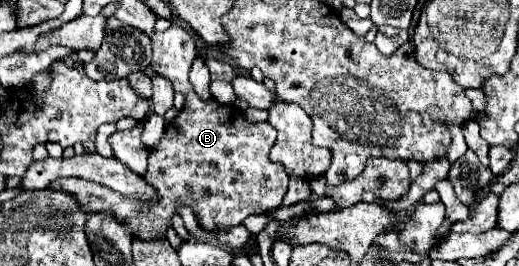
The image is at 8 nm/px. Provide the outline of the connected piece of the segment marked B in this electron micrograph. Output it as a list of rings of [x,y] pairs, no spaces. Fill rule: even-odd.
[[[173,25],[163,33],[155,33],[151,39],[153,39],[153,61],[151,61],[153,71],[169,79],[175,91],[185,93],[185,109],[181,109],[179,115],[167,125],[159,147],[155,147],[153,153],[149,155],[149,169],[147,169],[145,181],[157,191],[157,199],[153,199],[153,203],[141,203],[141,199],[125,199],[123,195],[109,191],[109,187],[93,183],[89,179],[81,179],[81,177],[53,181],[51,187],[53,189],[61,187],[73,193],[87,213],[93,213],[93,211],[111,213],[119,223],[125,223],[125,227],[129,227],[131,235],[137,235],[139,239],[167,239],[167,229],[173,225],[171,219],[173,215],[179,213],[177,207],[181,207],[181,203],[189,205],[195,211],[199,225],[209,231],[215,231],[219,225],[223,227],[233,227],[233,223],[241,225],[245,217],[251,213],[271,213],[279,209],[283,195],[287,193],[289,175],[285,173],[281,165],[269,161],[269,149],[275,143],[277,131],[273,131],[273,127],[267,121],[247,123],[243,119],[241,109],[237,109],[235,105],[221,105],[215,99],[201,101],[195,95],[189,83],[189,69],[191,69],[193,59],[197,57],[197,47],[195,47],[195,39],[191,37],[187,29]]]

